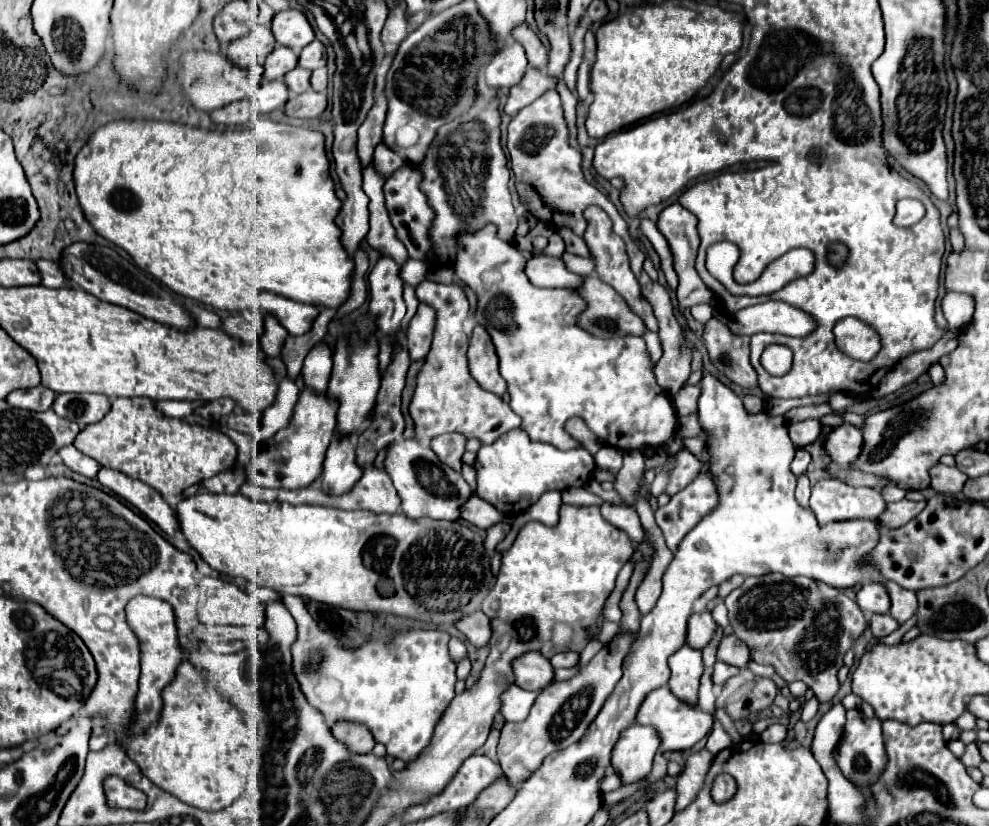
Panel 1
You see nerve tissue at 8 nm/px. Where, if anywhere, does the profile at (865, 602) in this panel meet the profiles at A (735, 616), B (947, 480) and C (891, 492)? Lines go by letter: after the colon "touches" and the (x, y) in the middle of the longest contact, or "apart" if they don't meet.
A: touches (860, 608)
B: apart
C: apart

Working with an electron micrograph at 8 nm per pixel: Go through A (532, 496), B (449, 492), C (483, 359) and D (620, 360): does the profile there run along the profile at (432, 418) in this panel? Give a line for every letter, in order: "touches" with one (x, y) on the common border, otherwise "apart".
A: touches (499, 436)
B: touches (420, 440)
C: touches (474, 377)
D: touches (515, 413)

